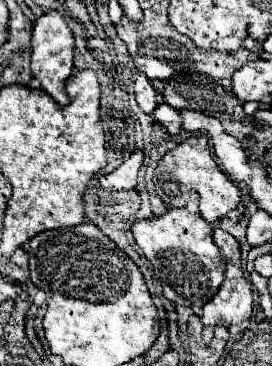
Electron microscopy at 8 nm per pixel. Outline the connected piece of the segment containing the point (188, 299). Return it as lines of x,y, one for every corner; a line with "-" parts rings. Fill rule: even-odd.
190,193
190,201
184,207
168,209
160,217
136,221
132,225
132,235
144,257
154,265
154,273
162,283
164,297
172,303
204,305
214,297
224,281
224,259
212,241
212,225
206,223
198,213
196,193

